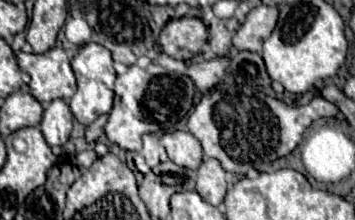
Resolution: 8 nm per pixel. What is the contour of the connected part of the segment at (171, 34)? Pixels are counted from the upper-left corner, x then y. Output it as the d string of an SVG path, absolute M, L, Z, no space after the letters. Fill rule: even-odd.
M198 18L170 20L160 34L160 48L172 58L190 60L206 42L206 26Z

